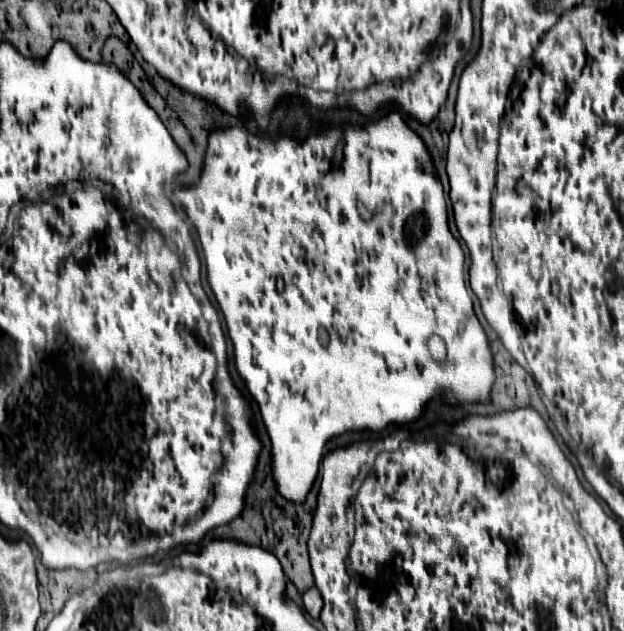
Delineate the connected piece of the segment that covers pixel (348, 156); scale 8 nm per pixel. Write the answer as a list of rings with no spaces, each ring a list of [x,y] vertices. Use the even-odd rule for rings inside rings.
[[[392,112],[384,120],[367,126],[347,125],[342,130],[334,130],[326,136],[310,136],[302,144],[292,138],[280,140],[264,140],[250,134],[244,128],[228,128],[216,130],[208,138],[208,152],[204,158],[204,172],[196,186],[192,188],[176,188],[172,191],[173,200],[179,200],[180,206],[186,208],[192,224],[198,230],[206,268],[208,268],[208,282],[216,294],[220,310],[226,318],[228,334],[234,344],[234,360],[240,376],[244,378],[252,398],[260,406],[262,420],[272,440],[272,472],[278,484],[278,490],[284,498],[294,502],[304,502],[306,494],[312,488],[312,482],[318,474],[320,460],[324,454],[324,444],[328,438],[344,434],[348,430],[368,428],[373,433],[383,431],[390,424],[405,426],[416,420],[424,408],[424,404],[438,392],[444,392],[448,402],[474,402],[480,398],[488,398],[494,370],[492,370],[492,354],[488,346],[488,338],[474,314],[470,294],[466,292],[464,282],[464,252],[456,238],[448,230],[448,212],[446,212],[446,198],[444,188],[436,174],[428,172],[424,162],[428,158],[426,146],[422,138],[408,128],[398,112]],[[342,142],[342,162],[334,166],[334,152]],[[284,278],[284,292],[276,288],[276,279]],[[322,334],[326,340],[322,342]],[[432,334],[438,334],[448,348],[448,356],[444,362],[438,362],[430,356],[426,342]]]

